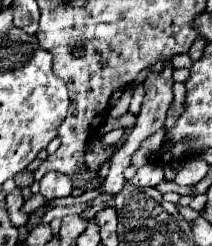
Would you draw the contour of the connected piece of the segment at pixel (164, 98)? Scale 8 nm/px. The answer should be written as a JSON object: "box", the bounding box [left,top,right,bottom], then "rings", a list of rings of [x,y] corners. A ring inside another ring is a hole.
{"box":[97,61,173,195],"rings":[[[167,61],[165,69],[163,69],[161,73],[149,73],[149,75],[147,75],[147,79],[145,79],[145,91],[147,91],[147,93],[145,93],[145,101],[143,101],[141,111],[139,111],[139,117],[137,117],[137,125],[131,129],[131,135],[127,137],[127,141],[125,141],[125,143],[117,149],[117,153],[111,157],[109,173],[107,173],[105,181],[101,183],[101,187],[97,189],[101,195],[115,195],[115,193],[121,191],[121,187],[123,187],[123,183],[125,183],[123,171],[131,165],[135,151],[141,147],[141,143],[143,143],[145,139],[149,139],[153,133],[157,133],[157,131],[163,127],[165,117],[167,117],[167,111],[169,111],[169,107],[171,107],[171,103],[173,103],[173,93],[171,93],[173,79],[171,79],[171,73],[173,73],[173,67],[171,67],[171,63]]]}

